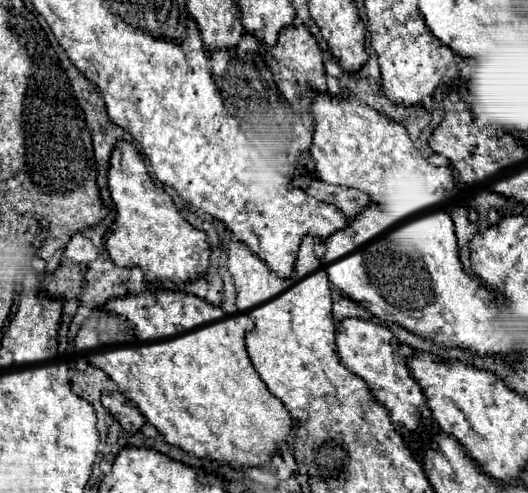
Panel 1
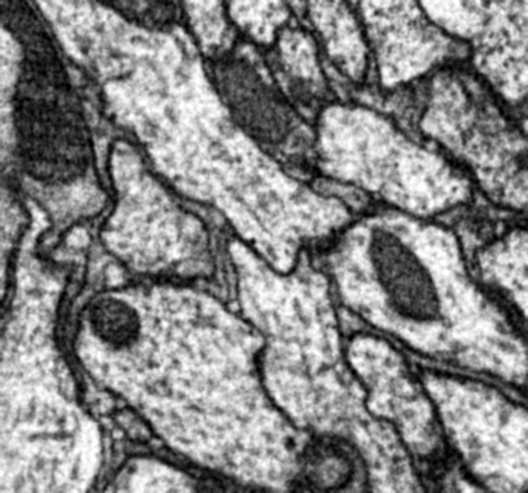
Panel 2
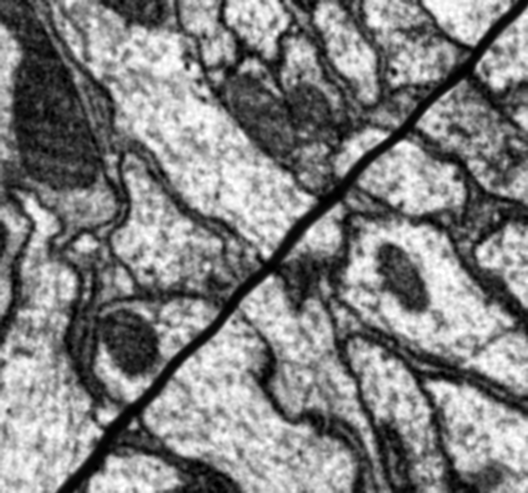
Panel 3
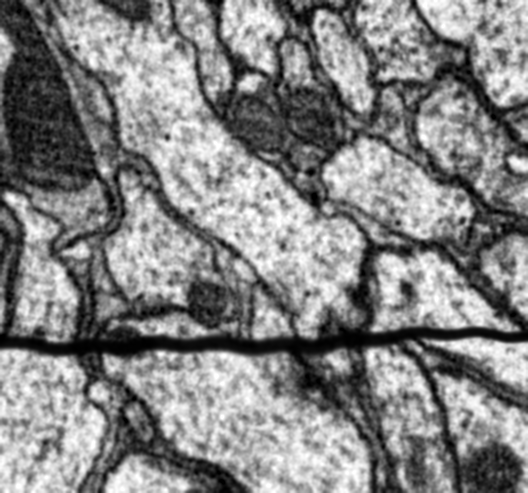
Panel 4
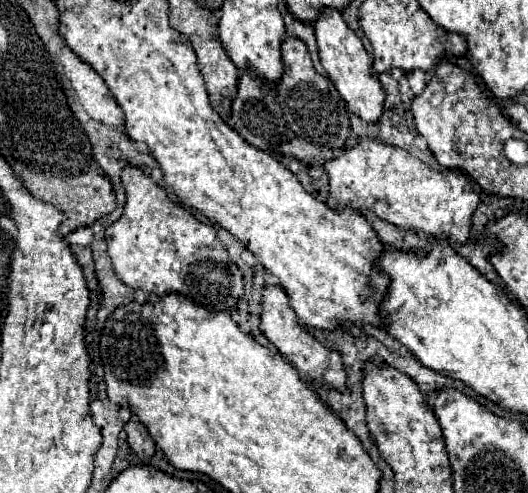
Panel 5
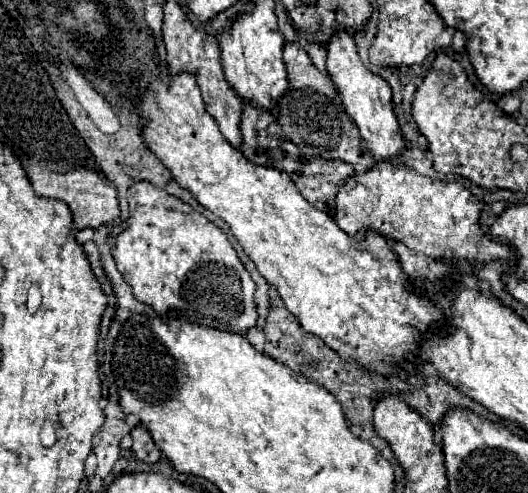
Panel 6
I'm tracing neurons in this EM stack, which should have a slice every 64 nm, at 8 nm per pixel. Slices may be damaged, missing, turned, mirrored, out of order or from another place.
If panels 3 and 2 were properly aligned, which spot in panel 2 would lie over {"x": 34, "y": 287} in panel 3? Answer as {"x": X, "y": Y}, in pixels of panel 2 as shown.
{"x": 29, "y": 283}

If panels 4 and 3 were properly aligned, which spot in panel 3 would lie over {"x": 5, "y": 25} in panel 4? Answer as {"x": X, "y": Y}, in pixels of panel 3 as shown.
{"x": 8, "y": 25}

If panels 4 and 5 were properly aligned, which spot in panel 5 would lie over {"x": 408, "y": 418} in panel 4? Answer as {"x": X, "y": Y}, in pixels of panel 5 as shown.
{"x": 407, "y": 433}

